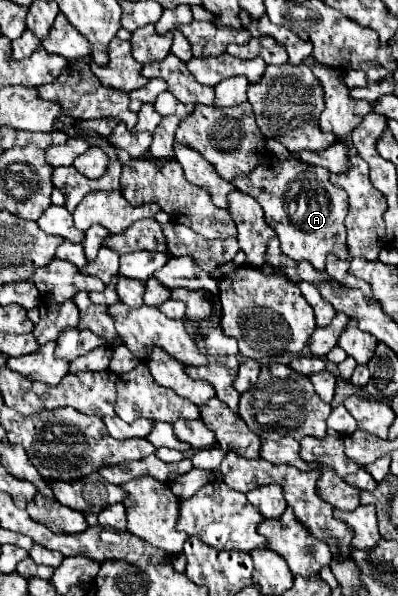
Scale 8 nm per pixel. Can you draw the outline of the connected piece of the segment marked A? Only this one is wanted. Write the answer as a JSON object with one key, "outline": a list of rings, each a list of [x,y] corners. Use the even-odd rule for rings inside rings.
{"outline":[[[270,158],[264,164],[258,164],[250,174],[240,174],[232,180],[234,188],[254,196],[264,214],[266,214],[266,222],[276,230],[278,240],[280,240],[280,248],[282,252],[296,260],[296,262],[310,262],[316,270],[324,270],[324,260],[328,254],[336,254],[338,258],[348,258],[346,256],[346,230],[344,230],[344,218],[346,218],[346,198],[342,198],[342,190],[334,190],[334,186],[330,186],[330,172],[322,170],[320,166],[310,166],[304,164],[300,160],[278,160],[278,158]]]}

